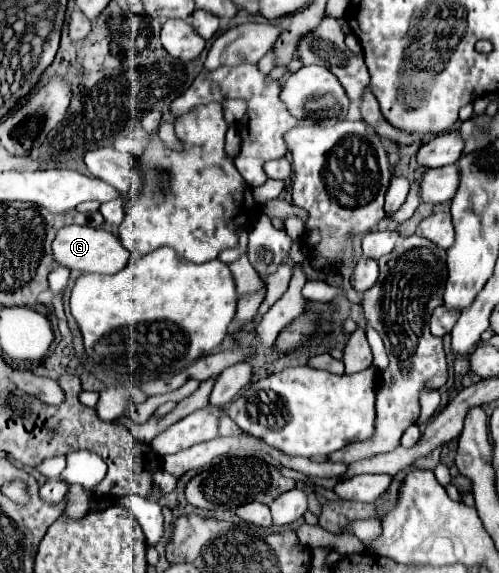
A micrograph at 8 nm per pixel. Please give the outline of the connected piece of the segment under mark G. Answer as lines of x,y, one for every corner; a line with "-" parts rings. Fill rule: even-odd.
91,226
61,228
57,232
57,238
53,240
53,254
55,260
69,270
97,272
97,274
115,274
127,266
127,260
131,260
131,252
119,242
119,236
103,228
91,228

